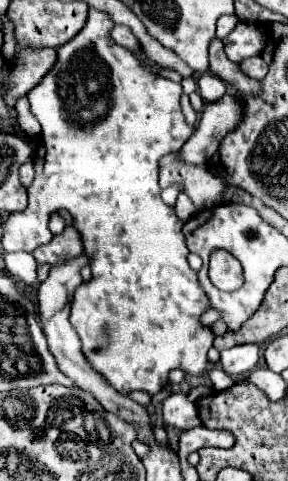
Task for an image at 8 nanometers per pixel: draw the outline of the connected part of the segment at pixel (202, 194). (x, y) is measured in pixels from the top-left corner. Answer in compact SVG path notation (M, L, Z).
M167 153L161 157L159 185L161 189L181 185L181 191L193 201L197 211L217 207L221 203L223 191L227 189L227 183L221 183L221 179L215 181L207 167L183 163L177 153Z

